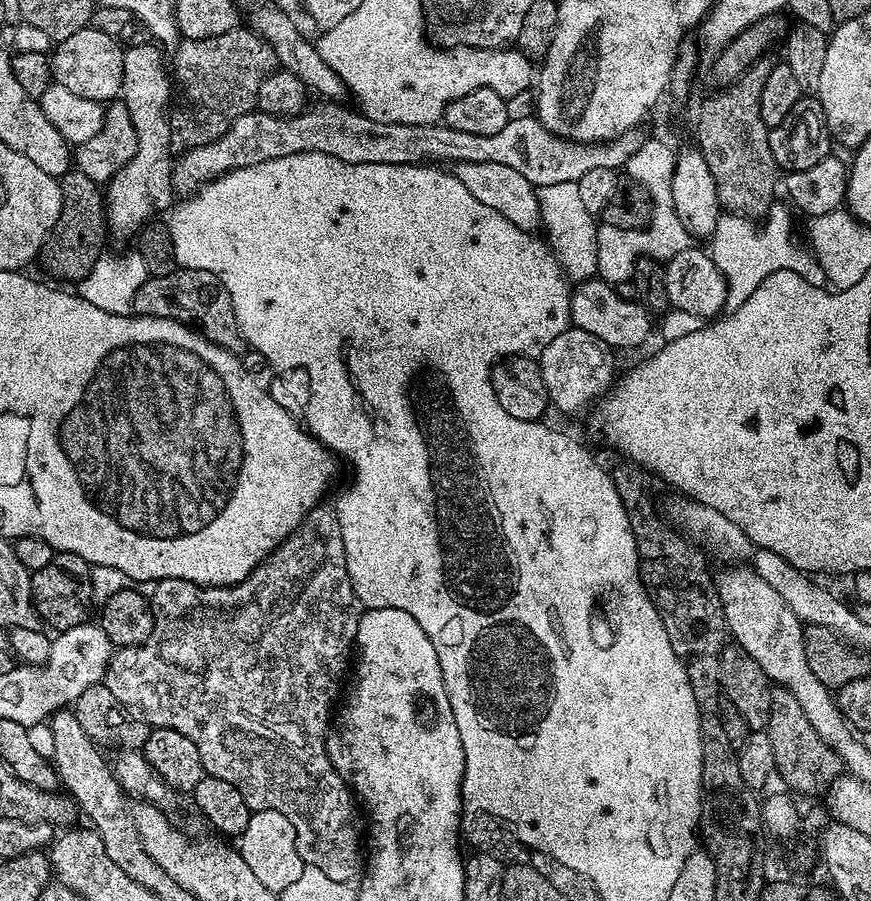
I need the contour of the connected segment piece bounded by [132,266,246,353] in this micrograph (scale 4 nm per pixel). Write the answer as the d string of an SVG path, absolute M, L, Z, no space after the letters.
M178 266L170 274L149 276L142 286L138 286L138 294L134 294L132 312L137 316L168 316L171 320L191 322L209 340L228 352L239 353L246 344L234 314L234 302L230 302L226 286L218 277L210 274L210 270Z

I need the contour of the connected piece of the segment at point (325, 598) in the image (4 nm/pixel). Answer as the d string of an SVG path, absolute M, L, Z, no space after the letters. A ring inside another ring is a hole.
M325 506L313 507L312 511L307 513L304 523L300 525L298 531L283 541L271 554L266 557L250 575L242 582L230 584L227 588L210 588L203 584L195 584L194 582L186 582L185 580L162 580L155 585L156 588L150 592L150 603L152 605L152 617L154 618L154 630L150 634L147 642L134 648L121 648L113 651L112 662L109 664L103 683L110 690L110 694L114 694L114 698L118 698L118 702L122 702L127 708L135 710L139 715L148 721L152 728L169 728L170 730L178 730L178 734L186 734L186 738L190 738L190 742L194 742L194 746L198 746L198 755L202 758L202 766L205 773L214 778L222 778L222 782L230 782L230 786L238 786L238 794L242 794L242 798L246 798L246 806L251 808L253 812L258 810L278 810L278 814L286 814L286 818L290 818L290 822L296 831L296 845L298 846L298 854L304 859L305 865L310 868L322 870L322 874L326 874L326 878L334 878L334 882L352 882L361 875L362 872L362 844L360 848L360 828L356 825L356 808L358 812L358 804L354 799L354 793L351 788L345 784L343 778L336 773L334 766L328 757L328 751L324 745L324 737L327 736L330 727L330 717L333 715L332 699L336 696L336 691L340 688L340 679L344 676L344 671L349 671L350 660L348 664L348 651L353 651L356 643L356 635L358 634L358 622L360 621L361 609L358 607L358 601L354 594L354 586L350 574L346 570L346 558L344 557L344 543L342 542L342 530L338 526L338 518L335 511L331 507Z

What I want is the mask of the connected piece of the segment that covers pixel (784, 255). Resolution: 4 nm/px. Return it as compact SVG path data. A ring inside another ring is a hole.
M780 202L773 203L768 209L766 215L757 222L755 219L747 216L740 216L737 212L724 212L714 226L710 237L710 255L714 266L722 270L724 281L728 283L728 303L729 309L742 306L758 286L774 270L794 270L806 282L811 284L823 285L825 276L822 266L803 244L796 244L792 237L792 220L786 209L780 205ZM761 223L761 224L760 224Z

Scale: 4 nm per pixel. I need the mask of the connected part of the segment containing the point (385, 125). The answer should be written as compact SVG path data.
M316 102L313 106L305 107L304 111L294 114L293 116L275 116L269 112L261 112L259 110L253 110L242 114L242 118L238 118L230 126L230 130L226 130L226 134L222 134L222 138L217 140L208 140L205 144L200 144L197 148L190 148L181 151L179 155L175 157L172 165L172 191L179 194L181 197L187 198L200 191L205 184L215 180L217 176L223 176L226 172L233 172L236 168L245 168L246 166L252 166L258 162L266 162L267 160L273 160L274 158L286 158L290 154L302 154L303 152L321 152L326 154L330 158L338 158L342 162L347 164L423 164L427 165L429 162L444 162L440 160L452 160L456 164L462 162L499 162L501 166L510 166L513 170L518 170L518 174L522 174L522 178L526 178L526 182L530 182L533 188L537 190L543 190L546 186L554 186L558 182L576 182L582 178L582 174L587 174L590 170L598 170L599 168L610 168L613 170L620 170L625 167L630 158L630 154L634 154L634 150L638 150L638 146L642 146L646 139L645 133L640 133L639 127L634 127L628 132L622 133L621 136L614 136L605 139L603 142L593 142L590 144L582 144L579 142L569 142L561 137L555 136L550 130L544 128L544 123L540 121L535 115L529 114L529 116L516 116L513 115L506 122L506 126L502 126L502 130L498 130L498 134L465 134L462 130L454 130L445 126L443 123L437 122L434 124L399 124L398 122L386 122L382 118L374 116L365 116L363 112L357 110L355 107L347 108L347 103L344 102Z

